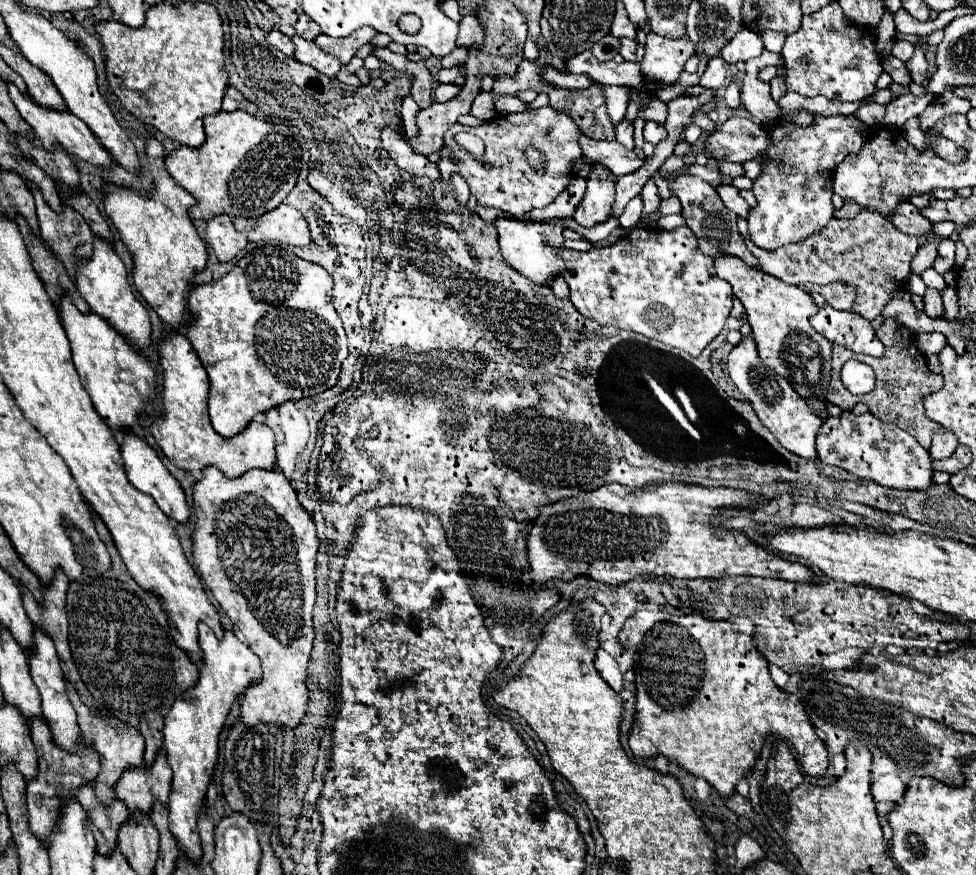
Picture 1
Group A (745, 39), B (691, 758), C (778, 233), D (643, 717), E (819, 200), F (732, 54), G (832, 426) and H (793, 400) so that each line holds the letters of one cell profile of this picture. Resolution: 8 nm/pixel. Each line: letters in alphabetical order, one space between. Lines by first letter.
A F
B D
C E
G
H

